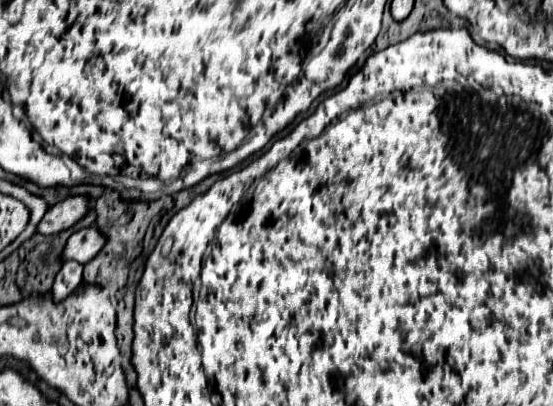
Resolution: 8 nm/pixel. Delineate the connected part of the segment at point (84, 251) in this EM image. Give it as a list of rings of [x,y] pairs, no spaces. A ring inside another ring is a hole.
[[[85,227],[69,237],[63,259],[65,261],[73,259],[85,265],[97,257],[97,253],[103,249],[105,243],[107,243],[107,237],[97,227]]]

